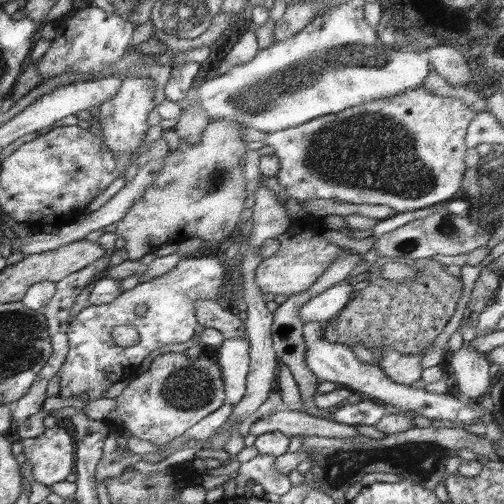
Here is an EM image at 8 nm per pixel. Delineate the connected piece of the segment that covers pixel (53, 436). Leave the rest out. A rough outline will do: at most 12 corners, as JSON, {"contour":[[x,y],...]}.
{"contour":[[66,428],[21,439],[36,482],[51,487],[74,472]]}

